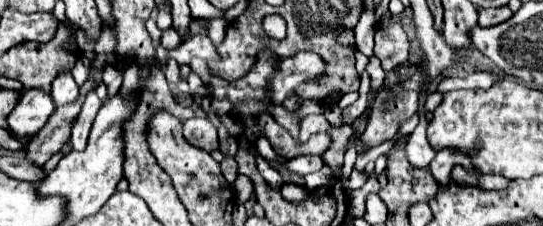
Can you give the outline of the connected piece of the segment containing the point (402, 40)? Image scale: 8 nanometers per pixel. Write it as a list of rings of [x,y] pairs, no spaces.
[[[379,21],[375,29],[375,57],[381,61],[383,71],[393,71],[409,57],[409,39],[403,27],[395,21]]]

